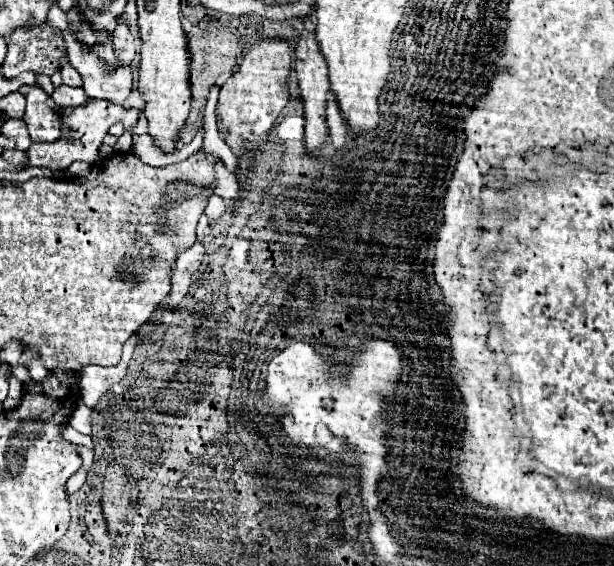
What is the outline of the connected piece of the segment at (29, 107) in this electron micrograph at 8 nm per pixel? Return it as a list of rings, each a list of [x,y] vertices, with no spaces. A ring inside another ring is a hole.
[[[30,88],[26,96],[24,122],[32,142],[56,142],[60,138],[60,114],[58,106],[42,88]]]

